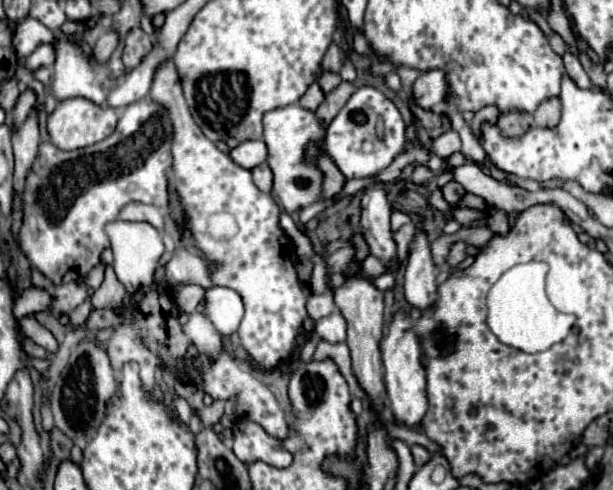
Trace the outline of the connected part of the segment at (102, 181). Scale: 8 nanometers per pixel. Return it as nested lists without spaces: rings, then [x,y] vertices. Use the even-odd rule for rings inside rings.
[[[139,100],[121,112],[115,132],[93,146],[65,152],[51,142],[41,142],[25,178],[25,216],[19,232],[19,248],[31,266],[47,276],[53,286],[83,282],[87,272],[99,264],[101,252],[109,246],[105,224],[117,220],[125,204],[145,202],[161,208],[167,206],[171,140],[173,130],[167,110],[155,102]],[[31,222],[35,222],[35,234]]]

